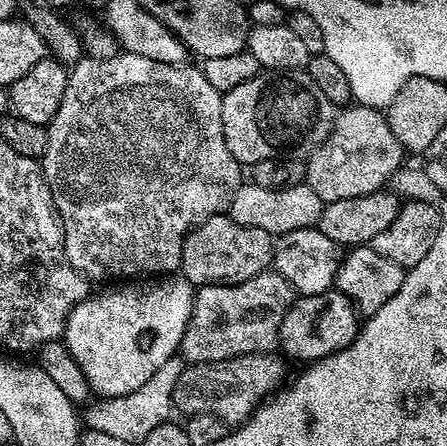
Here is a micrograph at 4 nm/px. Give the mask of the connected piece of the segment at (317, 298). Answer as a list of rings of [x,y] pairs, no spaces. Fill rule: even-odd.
[[[328,291],[323,294],[298,296],[287,315],[283,315],[283,323],[279,323],[277,340],[280,352],[286,358],[294,357],[297,361],[305,361],[301,363],[320,361],[327,355],[345,349],[357,339],[357,317],[359,318],[357,306],[341,292]]]

